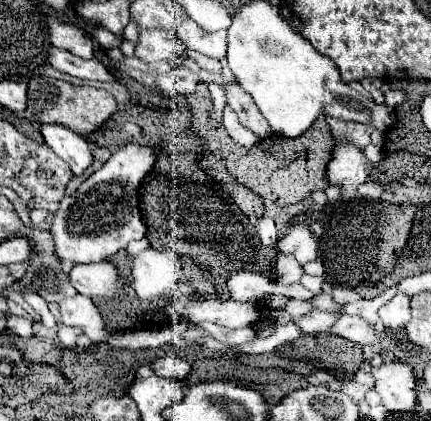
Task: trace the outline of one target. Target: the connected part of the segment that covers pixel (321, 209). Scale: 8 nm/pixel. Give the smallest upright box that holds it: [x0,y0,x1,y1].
[274,193,414,297]

